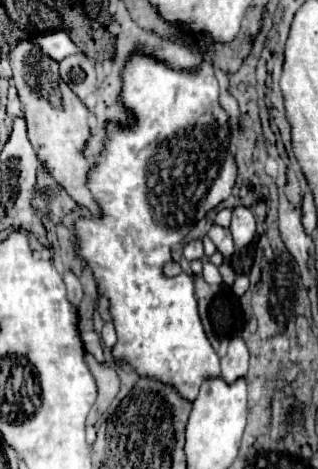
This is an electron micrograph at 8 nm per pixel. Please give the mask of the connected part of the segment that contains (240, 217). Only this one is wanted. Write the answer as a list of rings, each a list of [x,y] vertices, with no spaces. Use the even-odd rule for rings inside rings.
[[[235,207],[231,219],[231,235],[237,249],[243,249],[255,237],[255,215],[247,207]]]

